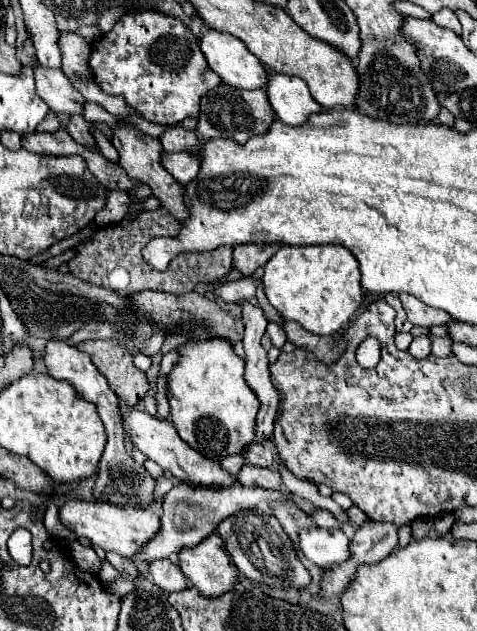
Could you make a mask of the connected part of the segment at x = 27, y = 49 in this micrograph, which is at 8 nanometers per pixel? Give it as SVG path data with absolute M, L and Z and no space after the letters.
M28 36L28 38L24 40L22 50L20 50L20 60L22 60L24 66L32 66L32 64L34 64L34 58L36 58L36 54L34 54L34 46L30 46L30 36Z

